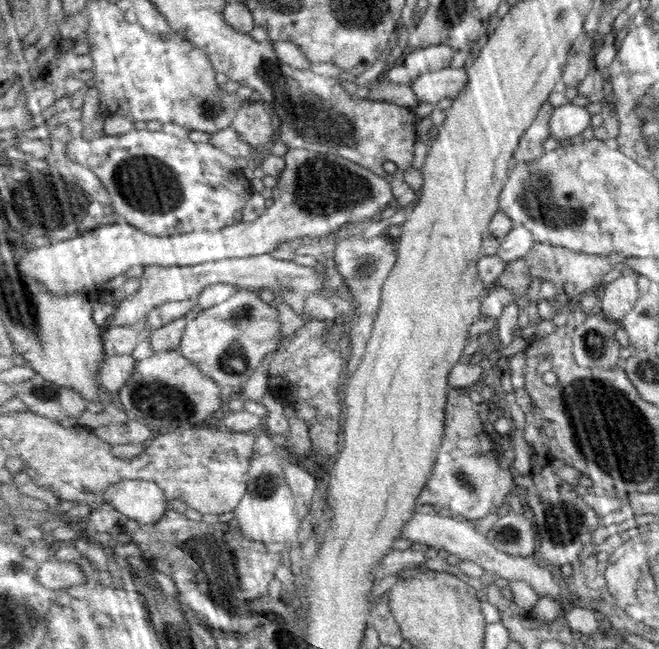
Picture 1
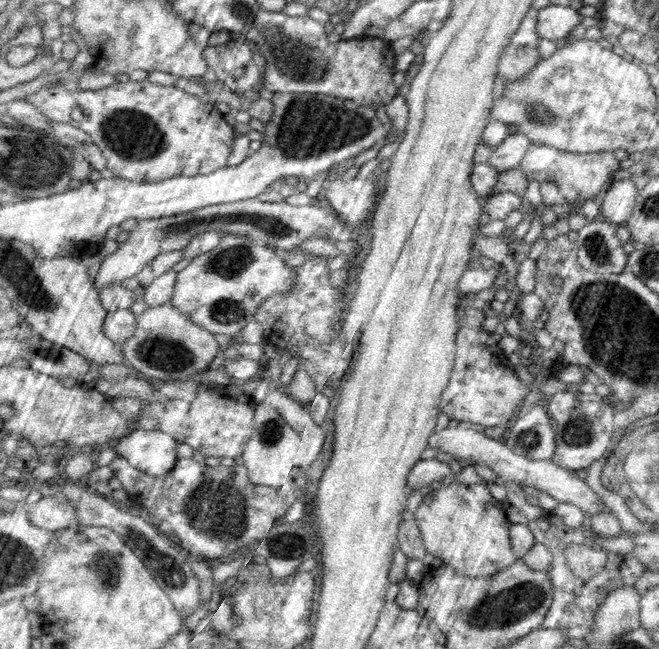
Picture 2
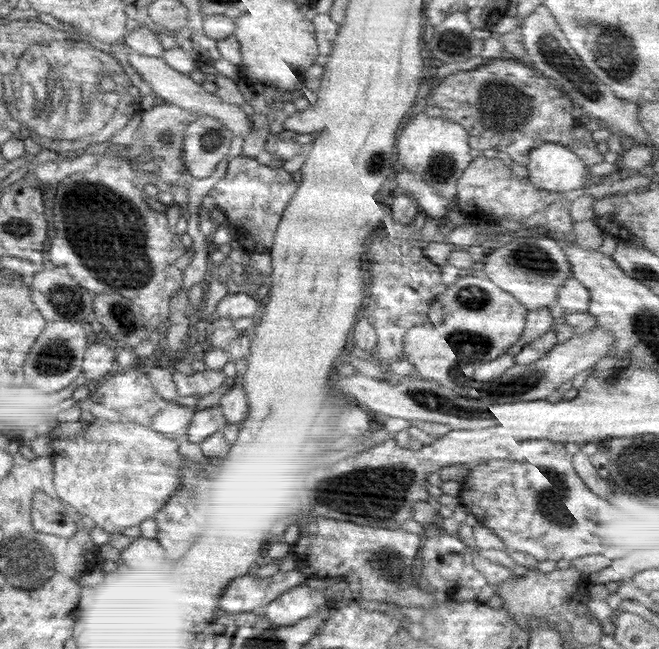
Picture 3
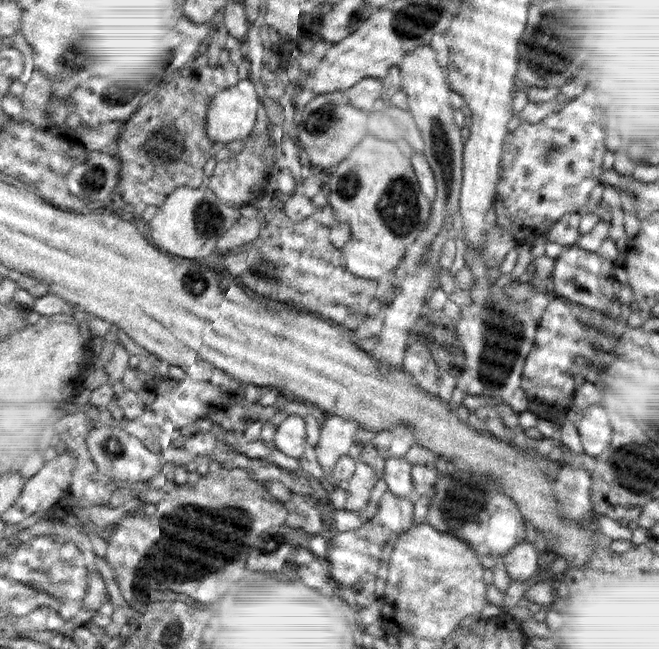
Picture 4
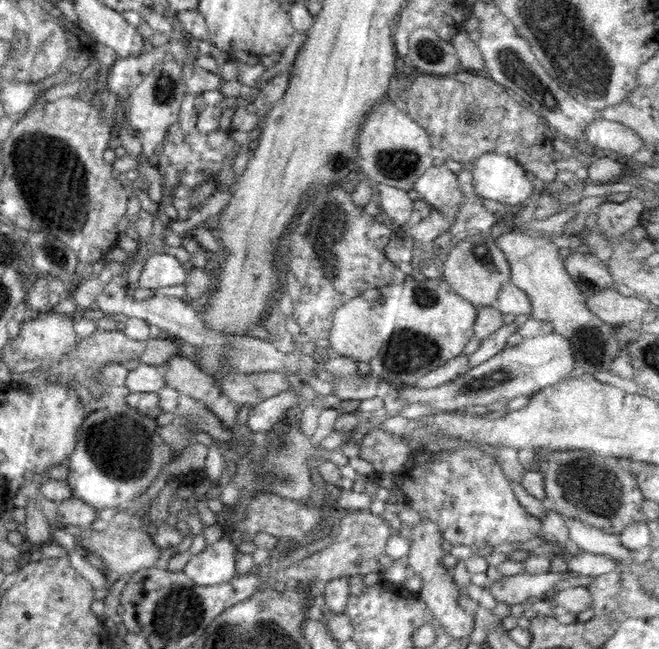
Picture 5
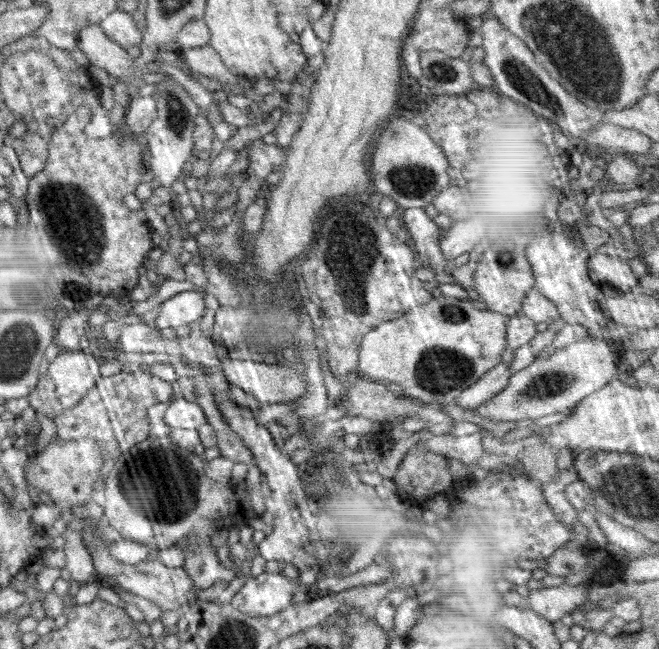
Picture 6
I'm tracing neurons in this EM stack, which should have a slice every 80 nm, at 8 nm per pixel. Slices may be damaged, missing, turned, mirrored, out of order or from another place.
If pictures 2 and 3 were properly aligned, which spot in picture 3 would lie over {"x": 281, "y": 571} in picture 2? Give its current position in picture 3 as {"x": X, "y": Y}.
{"x": 460, "y": 18}

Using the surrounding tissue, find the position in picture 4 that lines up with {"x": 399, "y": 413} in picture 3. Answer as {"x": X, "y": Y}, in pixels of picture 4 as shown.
{"x": 429, "y": 288}

